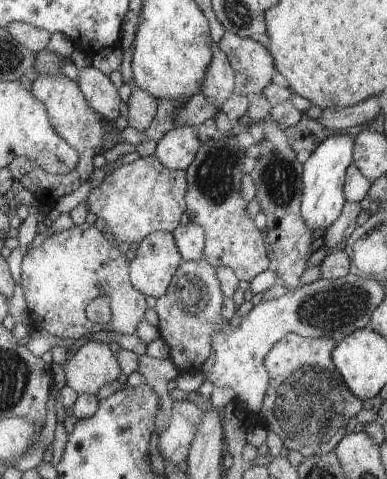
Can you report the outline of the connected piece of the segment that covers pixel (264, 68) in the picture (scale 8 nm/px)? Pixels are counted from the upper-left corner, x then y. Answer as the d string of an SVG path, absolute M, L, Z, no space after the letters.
M224 31L218 47L226 54L236 74L234 94L246 97L259 95L272 83L275 65L262 44Z

